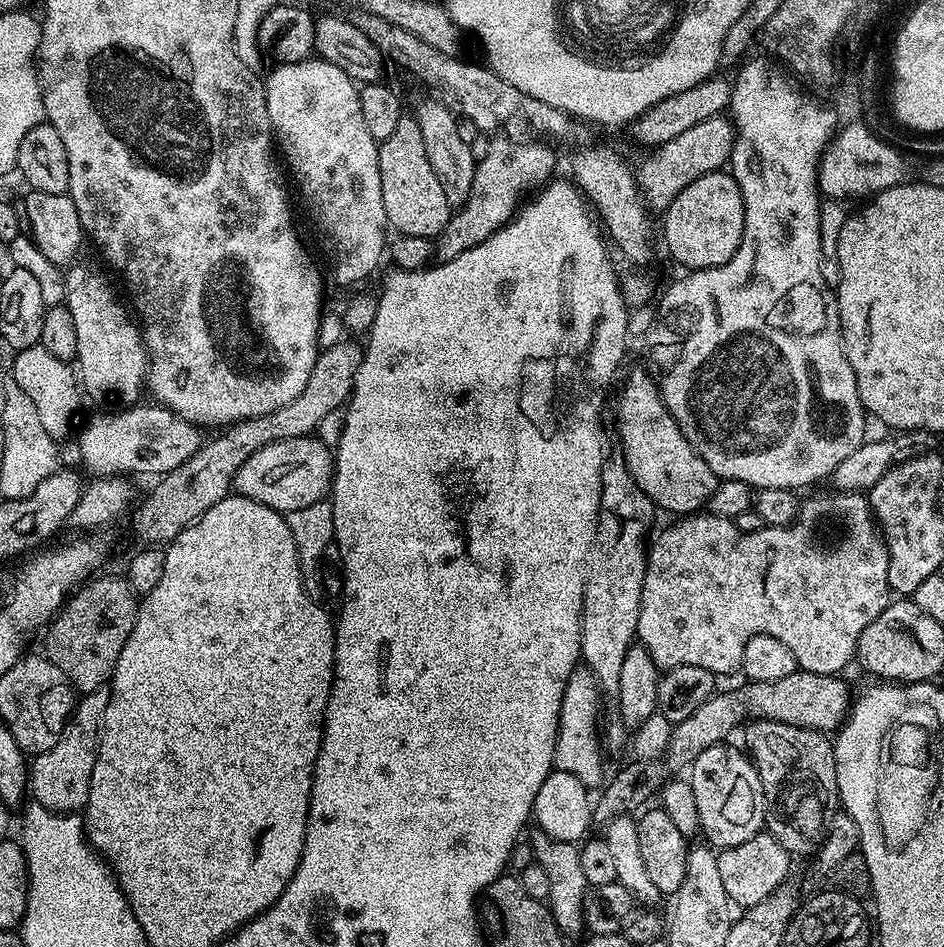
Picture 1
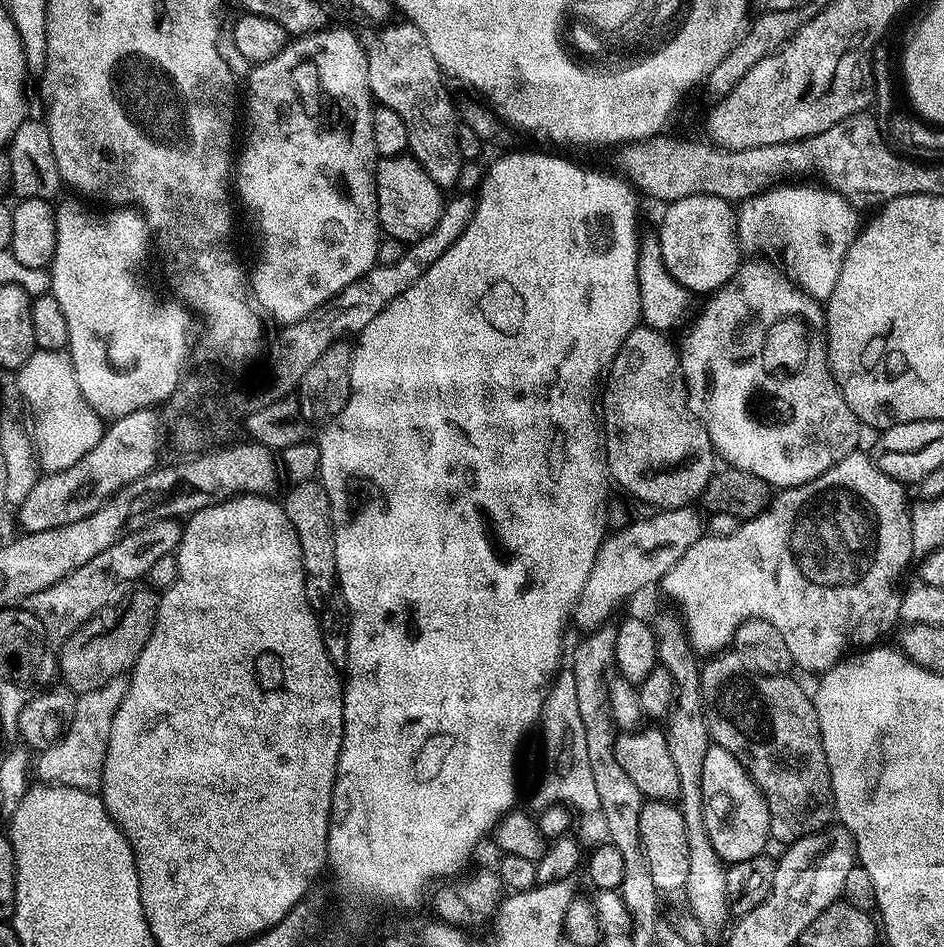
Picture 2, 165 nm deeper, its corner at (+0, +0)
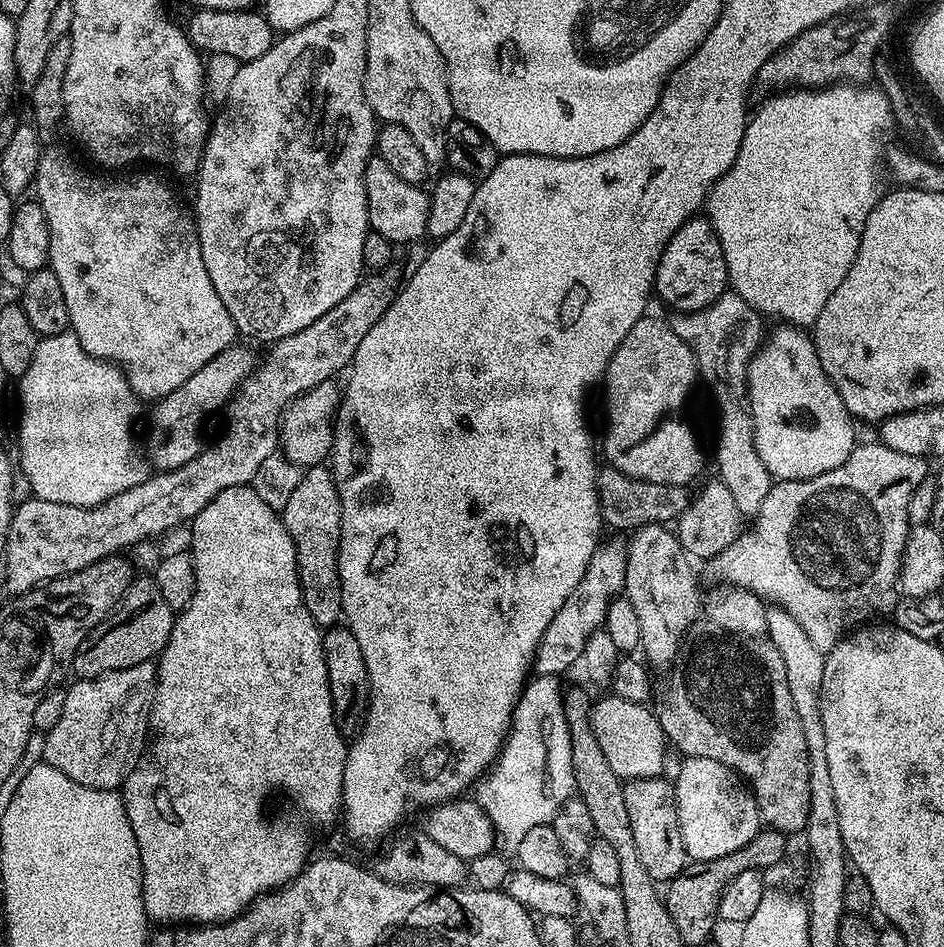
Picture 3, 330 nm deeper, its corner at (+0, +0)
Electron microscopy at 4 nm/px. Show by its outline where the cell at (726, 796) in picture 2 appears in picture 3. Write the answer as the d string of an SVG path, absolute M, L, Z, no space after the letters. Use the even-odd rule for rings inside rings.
M690 756L683 762L685 764L681 766L680 773L674 776L674 783L682 842L689 857L693 861L716 860L750 843L760 832L762 821L760 810L756 807L756 797L746 787L745 781L722 762L714 762L714 758Z

